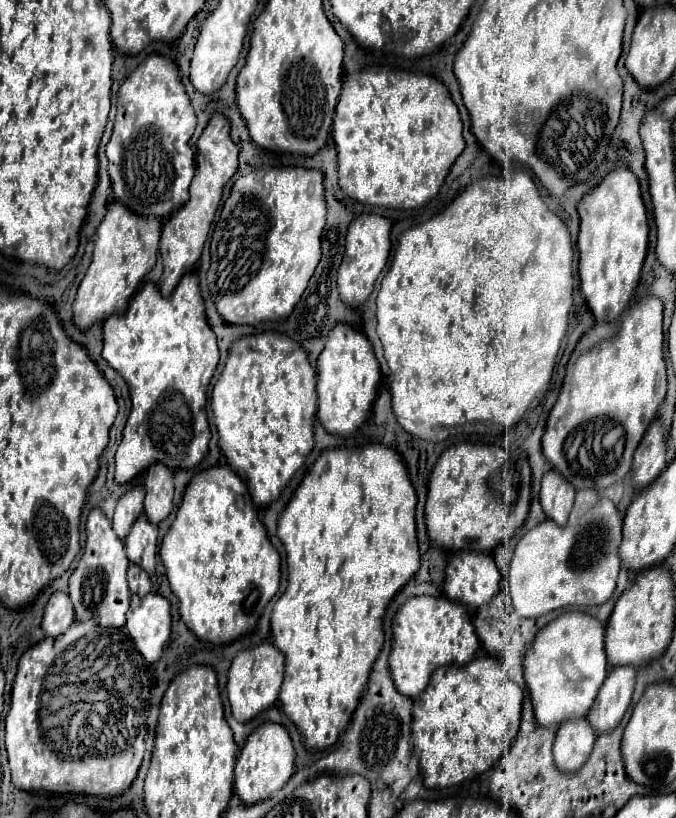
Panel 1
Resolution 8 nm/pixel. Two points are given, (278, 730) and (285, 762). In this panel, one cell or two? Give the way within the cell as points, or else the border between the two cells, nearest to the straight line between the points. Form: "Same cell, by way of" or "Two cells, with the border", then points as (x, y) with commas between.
Same cell, by way of (282, 746)

